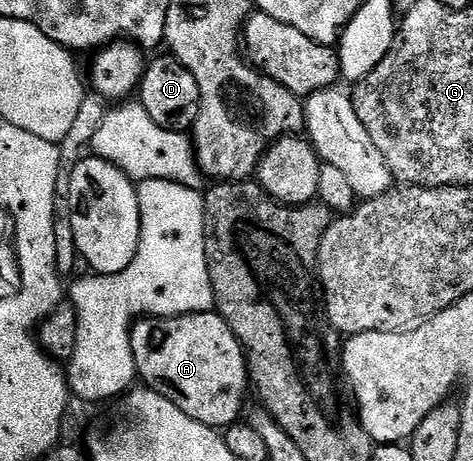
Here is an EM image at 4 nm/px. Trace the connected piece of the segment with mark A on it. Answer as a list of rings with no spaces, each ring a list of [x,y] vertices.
[[[215,310],[137,319],[132,324],[132,352],[139,382],[174,401],[186,417],[217,429],[241,418],[244,394],[250,391],[250,363],[238,337]]]

